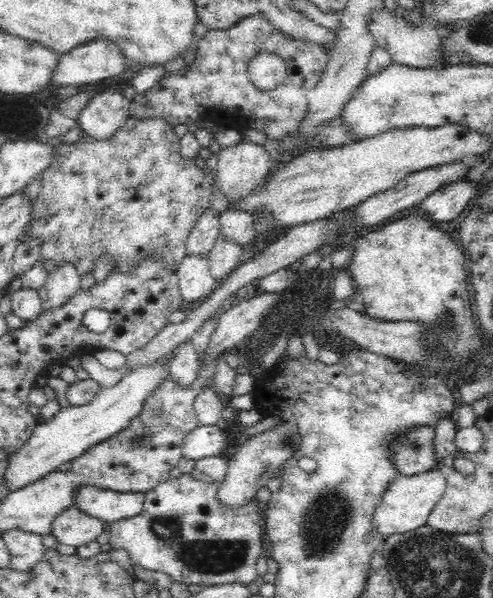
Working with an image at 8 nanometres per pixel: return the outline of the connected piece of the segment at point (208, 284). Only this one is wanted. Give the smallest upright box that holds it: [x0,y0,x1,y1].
[176,254,218,301]

